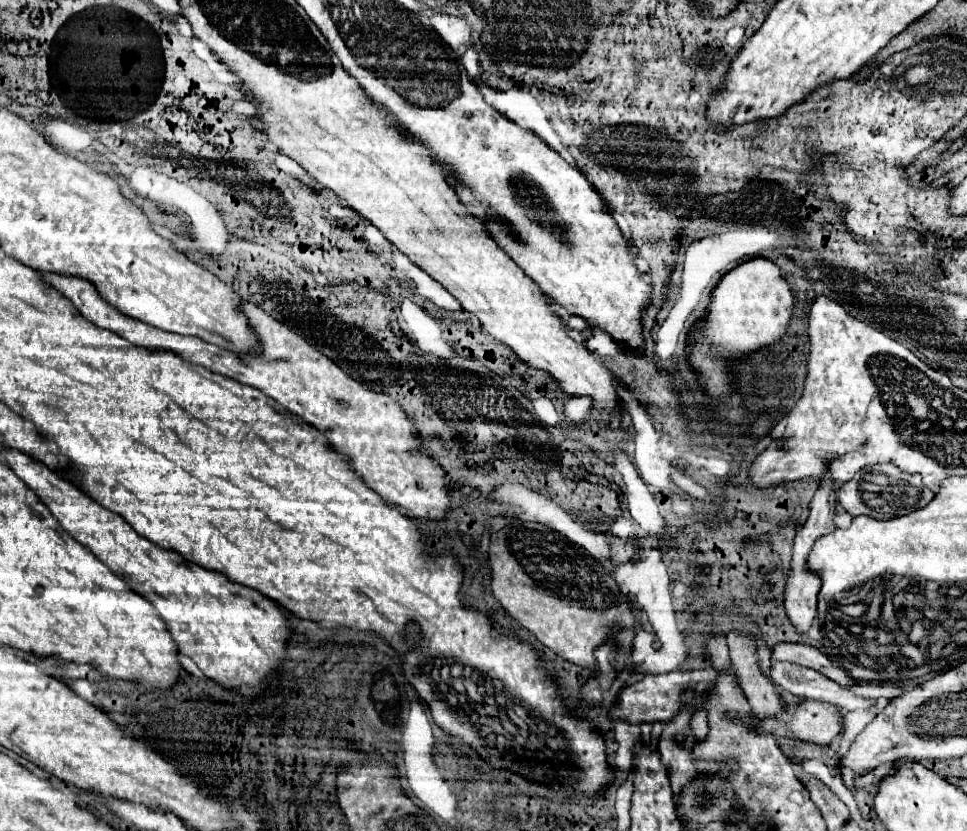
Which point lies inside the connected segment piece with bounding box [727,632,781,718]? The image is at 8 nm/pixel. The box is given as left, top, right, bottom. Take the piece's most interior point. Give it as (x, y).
(761, 693)

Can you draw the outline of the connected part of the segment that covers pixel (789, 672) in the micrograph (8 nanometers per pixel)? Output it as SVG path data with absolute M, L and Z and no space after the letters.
M775 662L775 666L771 668L771 680L783 686L787 692L807 700L831 702L845 710L875 710L877 708L877 700L855 696L847 688L825 678L821 672L815 672L811 668L805 668L793 662Z

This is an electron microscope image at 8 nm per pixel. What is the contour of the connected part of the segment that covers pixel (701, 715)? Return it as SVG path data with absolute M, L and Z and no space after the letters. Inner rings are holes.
M697 710L691 717L690 725L693 731L694 742L703 742L709 730L706 710Z

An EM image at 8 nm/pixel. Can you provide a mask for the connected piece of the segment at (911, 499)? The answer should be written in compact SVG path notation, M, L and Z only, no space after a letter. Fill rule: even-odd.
M877 464L867 466L861 470L853 480L845 482L839 488L837 502L851 514L851 516L871 516L875 520L893 520L899 516L905 516L913 510L925 508L933 500L933 492L923 486L919 474L903 474L899 468L891 464ZM905 478L905 482L903 482Z

